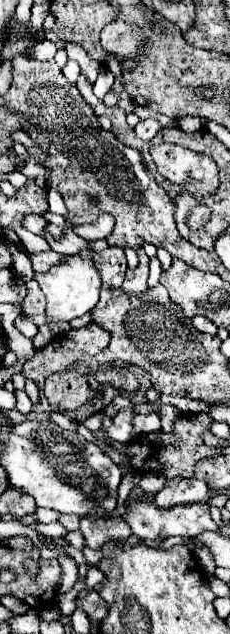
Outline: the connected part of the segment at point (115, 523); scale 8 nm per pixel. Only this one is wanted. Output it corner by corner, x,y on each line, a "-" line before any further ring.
110,517
108,521
82,521
80,531
84,533
86,545
90,549
102,549
110,541
126,541
132,531
122,517

